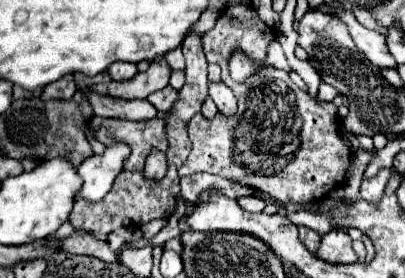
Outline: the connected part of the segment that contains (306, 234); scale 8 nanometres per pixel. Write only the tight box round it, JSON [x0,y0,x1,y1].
[298,226,320,252]

